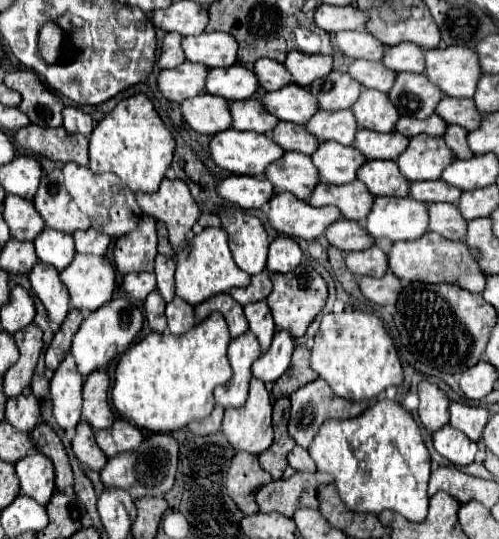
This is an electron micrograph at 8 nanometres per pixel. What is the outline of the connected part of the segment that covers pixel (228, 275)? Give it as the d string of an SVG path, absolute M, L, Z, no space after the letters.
M205 228L201 234L197 234L189 248L177 252L177 270L175 270L175 294L189 302L191 306L197 306L205 302L207 298L229 292L231 288L245 288L249 284L249 276L237 268L237 264L231 258L229 244L227 244L227 232L223 228Z

